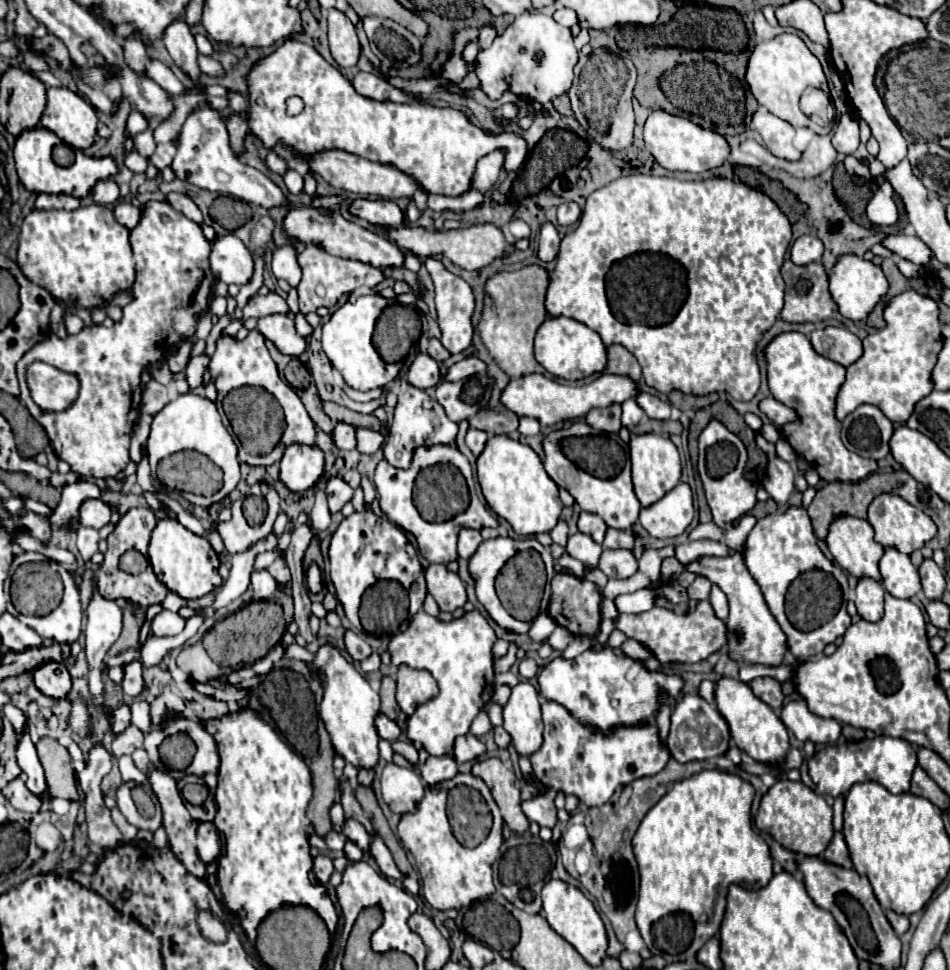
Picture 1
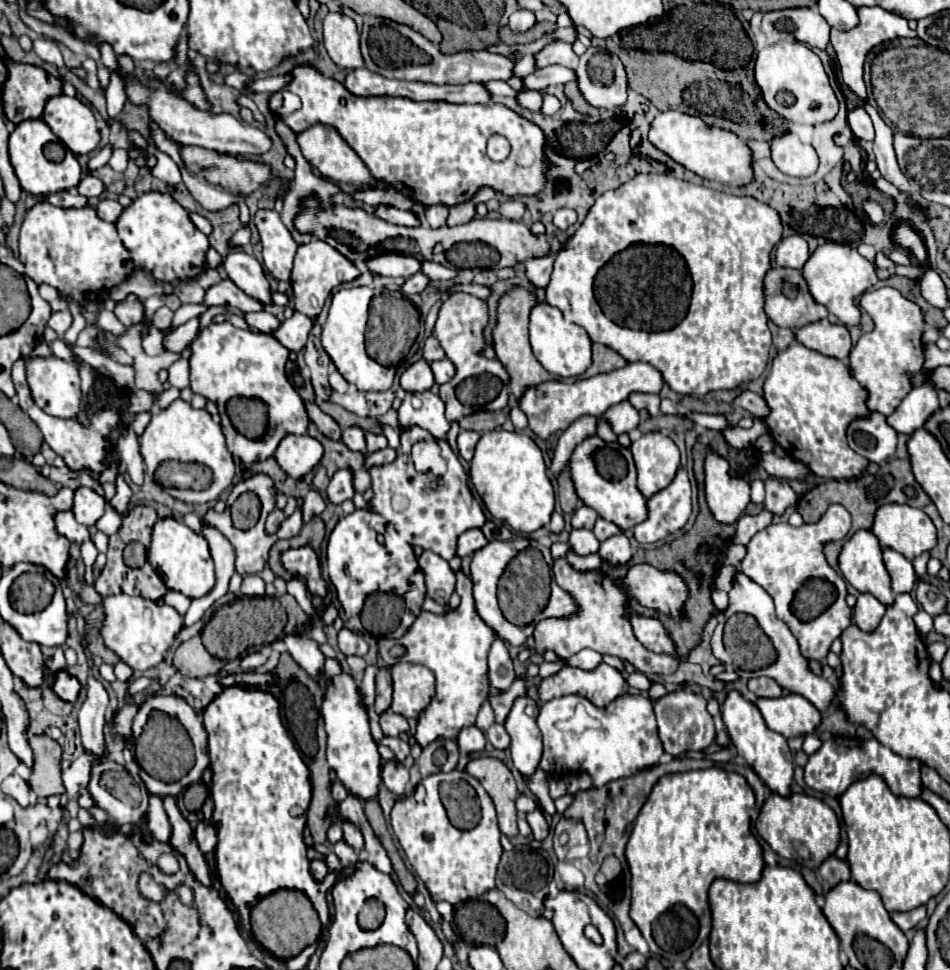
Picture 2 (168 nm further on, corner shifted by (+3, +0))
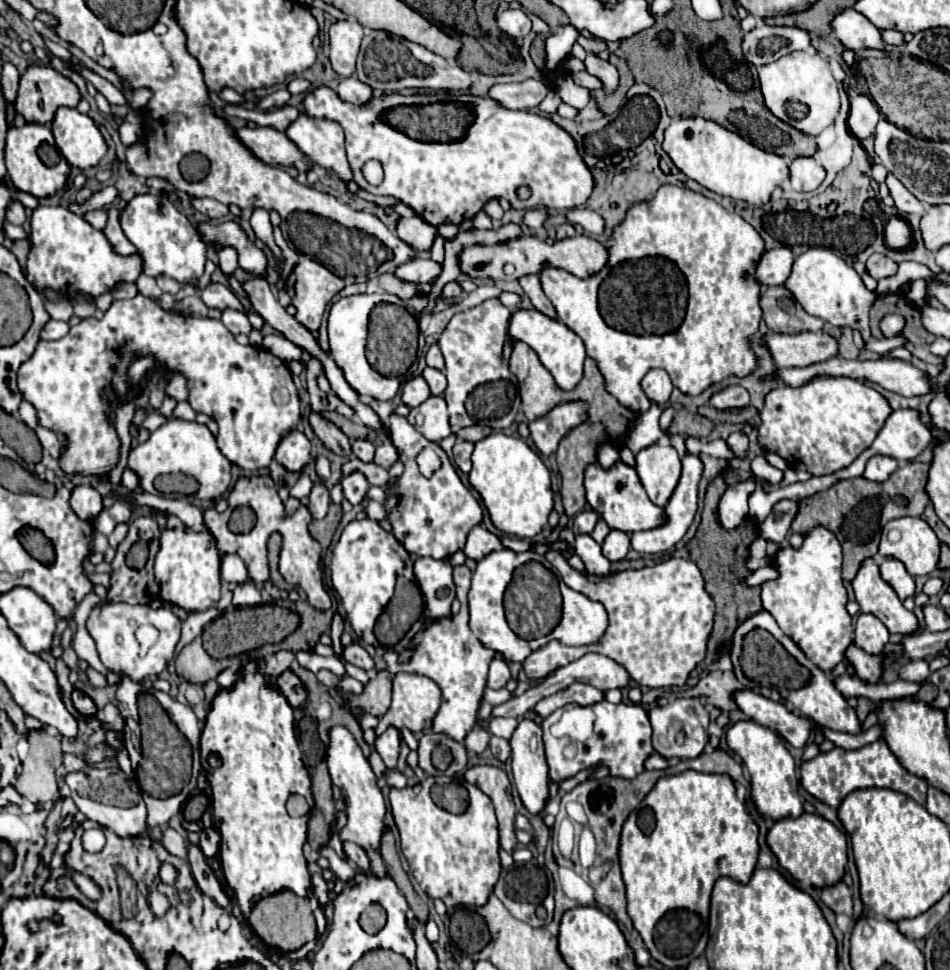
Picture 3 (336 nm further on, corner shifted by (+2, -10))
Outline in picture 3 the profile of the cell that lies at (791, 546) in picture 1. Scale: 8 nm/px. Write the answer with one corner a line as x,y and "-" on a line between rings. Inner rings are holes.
820,525
804,537
800,549
794,549
792,545
780,547
768,559
778,571
778,579
760,585
762,607
818,669
830,673
844,659
844,651
854,639
852,617
846,611
848,595
840,577
842,545
838,537

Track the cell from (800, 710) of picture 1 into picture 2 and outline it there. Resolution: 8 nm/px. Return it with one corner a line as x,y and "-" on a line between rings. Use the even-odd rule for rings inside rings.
795,693
775,699
757,697
755,705
759,707
767,727
787,739
815,733
815,727
821,721
821,713
805,697

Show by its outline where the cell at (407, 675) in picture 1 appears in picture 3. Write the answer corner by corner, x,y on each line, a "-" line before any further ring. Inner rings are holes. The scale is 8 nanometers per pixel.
398,673
392,680
392,701
388,713
380,719
380,725
375,729
376,737
380,736
380,733
384,733
390,725
402,729
410,729
412,733
416,731
424,731
428,733
432,729
432,719
436,715
440,707
440,687
424,677
424,675
412,675
412,673

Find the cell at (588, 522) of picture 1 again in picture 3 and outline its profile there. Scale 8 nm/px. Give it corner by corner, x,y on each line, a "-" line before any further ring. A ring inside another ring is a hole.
582,511
574,517
574,525
572,525
572,531
576,535
580,533
592,533
594,525
598,523
598,515
594,511

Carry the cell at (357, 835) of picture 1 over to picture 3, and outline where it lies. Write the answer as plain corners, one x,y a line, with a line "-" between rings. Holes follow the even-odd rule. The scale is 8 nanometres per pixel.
346,841
346,843
344,843
344,853
348,855
348,859
350,859
356,867
360,867
360,869
364,869
364,871
370,869
370,859
368,859
366,851
364,851
360,845

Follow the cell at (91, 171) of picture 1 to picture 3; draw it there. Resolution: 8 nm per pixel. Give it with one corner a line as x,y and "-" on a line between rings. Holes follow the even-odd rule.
26,123
22,127
10,127
8,137
6,137
6,167
8,167
8,177
14,183
18,191
30,193
38,199
42,197
52,197
60,189
66,187
68,177
70,177
70,165
56,165
56,167
46,167
40,157
38,157
38,147
42,143
54,143
52,131
44,125
38,123

